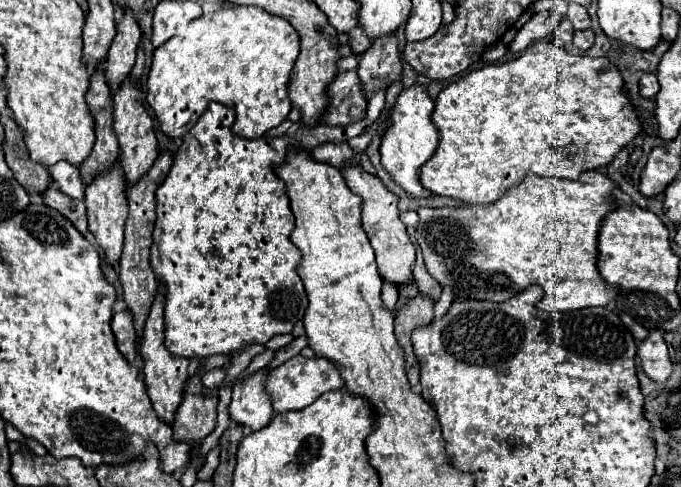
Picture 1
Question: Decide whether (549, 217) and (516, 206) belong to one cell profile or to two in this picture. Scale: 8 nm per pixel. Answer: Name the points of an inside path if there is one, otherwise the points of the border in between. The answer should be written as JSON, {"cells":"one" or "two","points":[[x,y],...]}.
{"cells":"one","points":[[534,213]]}

